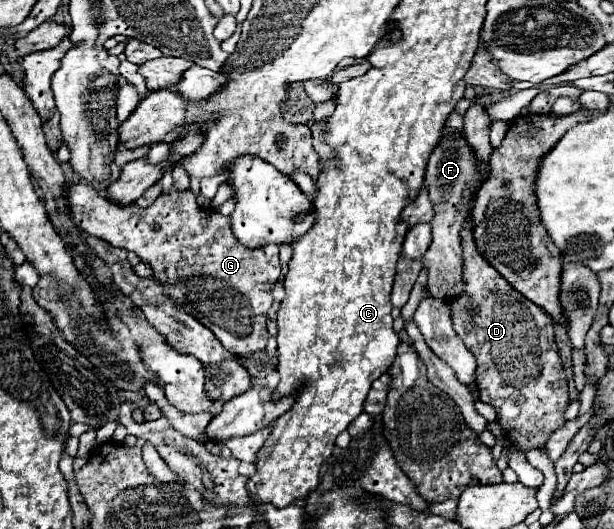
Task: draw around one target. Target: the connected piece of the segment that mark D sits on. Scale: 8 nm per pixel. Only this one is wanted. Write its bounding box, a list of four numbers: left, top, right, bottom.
[452,220,570,452]

